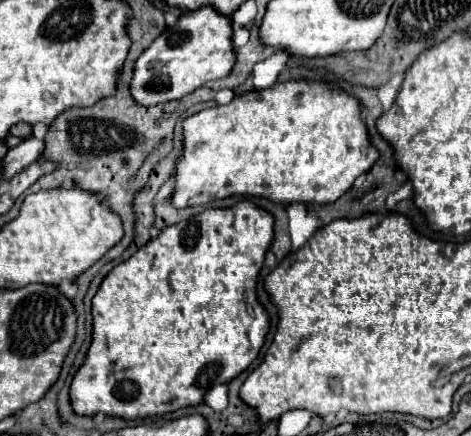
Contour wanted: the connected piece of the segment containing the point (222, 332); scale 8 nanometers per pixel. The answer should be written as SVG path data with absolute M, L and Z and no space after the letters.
M242 200L230 208L210 208L198 216L192 216L184 222L178 222L178 224L164 228L160 236L156 236L146 246L142 246L132 258L118 264L104 278L96 296L92 298L92 316L94 316L92 344L90 344L88 358L86 358L84 366L76 372L76 376L72 380L72 388L70 388L70 400L72 400L74 412L82 414L82 416L106 414L106 416L116 416L116 418L124 418L124 420L140 420L140 418L150 418L150 416L162 416L162 414L174 412L174 410L184 408L184 406L200 404L204 400L204 394L202 394L204 390L208 390L216 384L230 382L232 378L242 374L256 360L260 348L266 342L268 330L270 330L270 316L266 314L264 306L258 300L256 282L258 282L258 274L264 266L266 254L272 246L272 240L274 240L274 216L268 210L260 208L258 204L254 204L250 200Z

